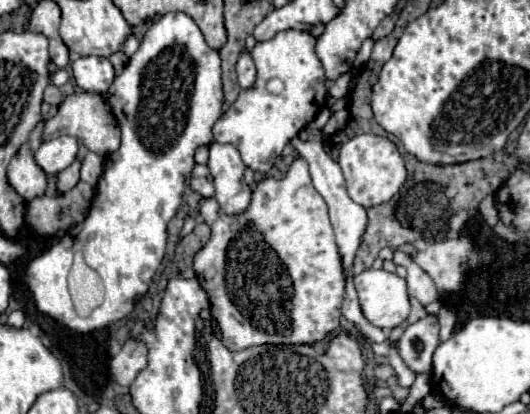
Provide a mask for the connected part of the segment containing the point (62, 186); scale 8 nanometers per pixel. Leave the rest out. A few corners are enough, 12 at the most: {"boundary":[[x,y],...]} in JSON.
{"boundary":[[81,162],[57,174],[57,192],[67,194],[79,182]]}

